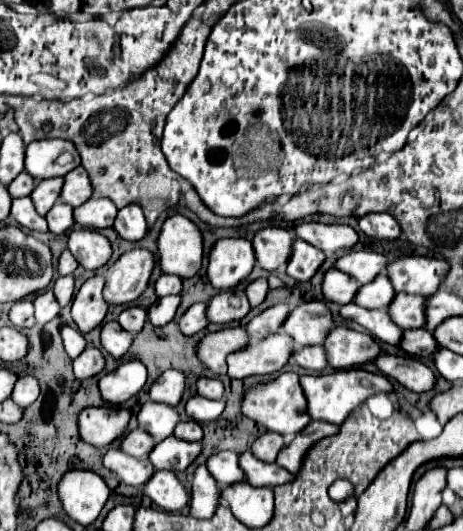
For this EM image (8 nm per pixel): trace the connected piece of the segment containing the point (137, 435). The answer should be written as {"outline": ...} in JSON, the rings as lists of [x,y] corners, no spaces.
{"outline":[[[140,428],[132,430],[130,434],[126,434],[126,436],[122,438],[122,442],[120,442],[120,450],[122,450],[124,454],[134,456],[134,458],[144,458],[144,456],[148,456],[154,446],[156,446],[156,440],[154,440],[148,432],[144,432],[144,430],[140,430]]]}

